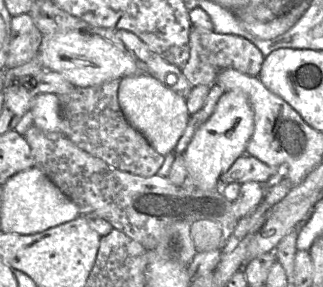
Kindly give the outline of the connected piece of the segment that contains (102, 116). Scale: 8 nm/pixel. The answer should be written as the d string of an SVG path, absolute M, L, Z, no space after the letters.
M113 79L89 87L75 87L68 94L58 95L63 117L63 134L79 148L113 168L143 177L154 176L162 166L165 156L158 153L126 120L118 101L120 80Z

